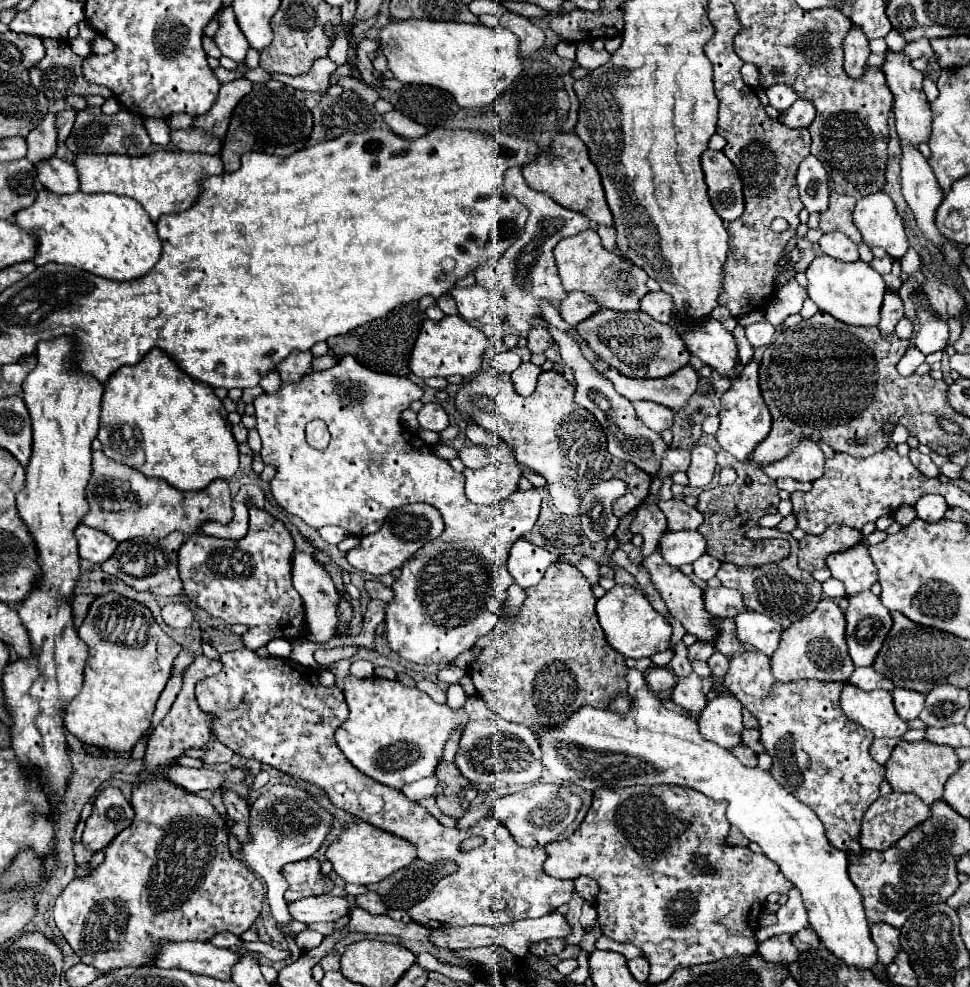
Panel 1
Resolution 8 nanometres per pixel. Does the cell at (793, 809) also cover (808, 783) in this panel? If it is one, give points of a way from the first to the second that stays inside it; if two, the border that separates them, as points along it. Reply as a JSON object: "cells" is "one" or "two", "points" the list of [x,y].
{"cells":"two","points":[[770,771],[771,776],[789,794],[793,794],[797,800],[806,804],[815,812],[825,827],[827,840],[831,843],[831,846],[834,846]]}

